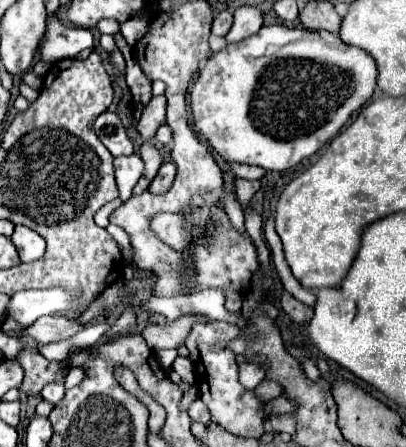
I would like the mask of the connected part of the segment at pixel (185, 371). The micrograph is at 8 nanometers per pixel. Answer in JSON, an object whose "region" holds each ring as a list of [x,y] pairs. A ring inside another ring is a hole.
{"region":[[[177,356],[172,363],[171,369],[175,371],[184,381],[195,384],[196,374],[193,363],[186,357]]]}

